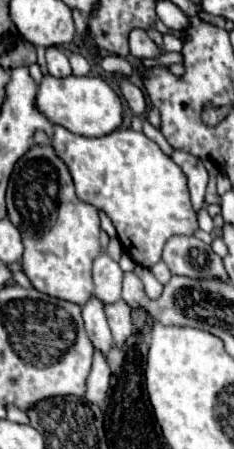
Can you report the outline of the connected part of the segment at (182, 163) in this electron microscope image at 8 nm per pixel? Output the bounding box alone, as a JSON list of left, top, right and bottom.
[171,150,209,210]

